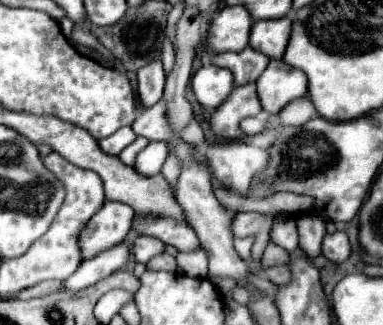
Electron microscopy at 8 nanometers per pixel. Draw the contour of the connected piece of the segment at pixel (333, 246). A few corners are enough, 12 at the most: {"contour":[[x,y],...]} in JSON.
{"contour":[[346,232],[326,234],[322,254],[334,264],[352,254]]}

